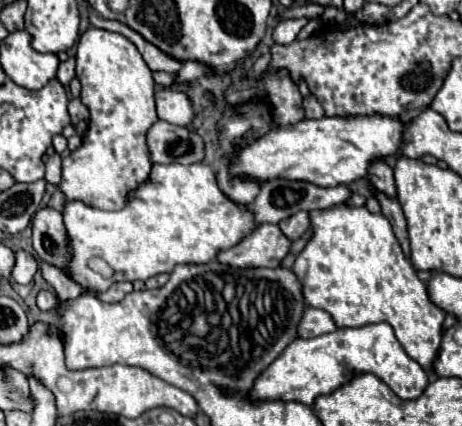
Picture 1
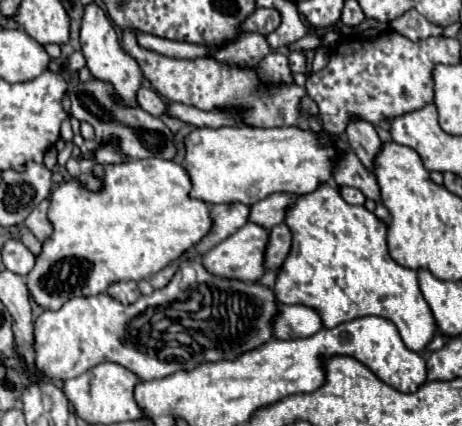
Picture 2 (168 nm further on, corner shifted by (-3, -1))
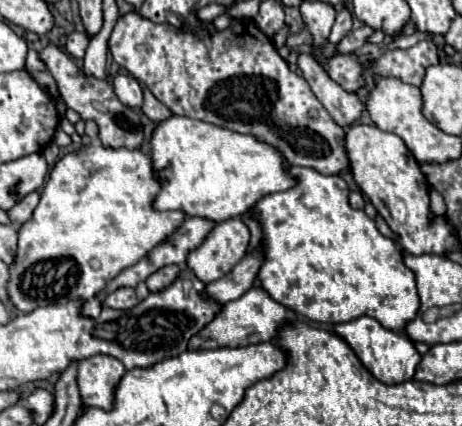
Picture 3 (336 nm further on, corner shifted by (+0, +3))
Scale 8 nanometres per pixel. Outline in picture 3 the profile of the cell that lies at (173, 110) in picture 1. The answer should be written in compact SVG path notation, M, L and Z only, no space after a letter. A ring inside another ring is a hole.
M115 75L115 79L113 79L113 91L115 91L117 99L121 99L121 103L125 103L127 107L139 109L141 103L143 103L141 85L131 75Z

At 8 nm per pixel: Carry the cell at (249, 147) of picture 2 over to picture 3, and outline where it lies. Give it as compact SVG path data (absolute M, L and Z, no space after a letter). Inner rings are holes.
M171 115L165 121L157 123L149 139L149 149L153 171L157 175L157 181L161 183L161 191L153 199L153 209L157 211L181 211L185 217L203 217L221 223L233 217L241 217L261 197L277 191L287 191L295 185L295 179L285 171L289 163L271 145L261 143L251 135L233 133L229 129L189 117Z

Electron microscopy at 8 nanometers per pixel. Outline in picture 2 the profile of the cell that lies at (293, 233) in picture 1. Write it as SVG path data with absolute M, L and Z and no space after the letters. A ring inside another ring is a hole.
M276 225L270 229L270 241L266 247L266 269L278 269L284 259L288 257L288 251L292 247L292 231L288 231L288 225Z

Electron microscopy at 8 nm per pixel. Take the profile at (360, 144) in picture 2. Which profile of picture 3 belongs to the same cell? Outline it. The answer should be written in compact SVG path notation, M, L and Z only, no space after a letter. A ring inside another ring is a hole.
M299 53L297 65L303 71L303 77L309 83L313 95L323 103L335 123L347 127L359 119L363 103L355 93L347 93L345 89L341 89L309 53Z

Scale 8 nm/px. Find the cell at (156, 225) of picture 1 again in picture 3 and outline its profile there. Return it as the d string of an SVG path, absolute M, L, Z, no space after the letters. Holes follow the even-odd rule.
M91 143L61 157L49 173L31 219L21 223L17 231L19 243L15 261L9 265L7 283L11 305L23 313L31 313L49 303L69 303L69 299L87 301L99 293L113 277L145 257L185 221L185 215L179 211L155 211L151 207L157 191L159 181L151 173L151 159L137 149L113 149Z

